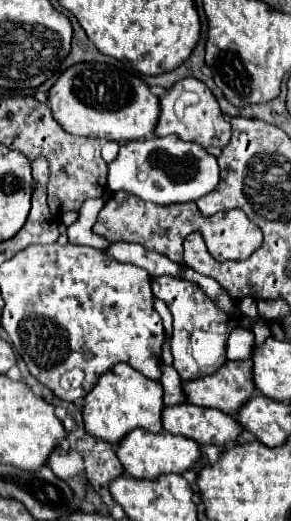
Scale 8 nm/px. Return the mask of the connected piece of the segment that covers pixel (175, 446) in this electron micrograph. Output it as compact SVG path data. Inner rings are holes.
M137 428L131 432L131 436L127 434L127 440L121 440L117 456L131 476L139 480L157 480L163 474L183 474L191 470L201 460L201 446L195 440L187 440L185 436L175 436L169 432L153 434Z

